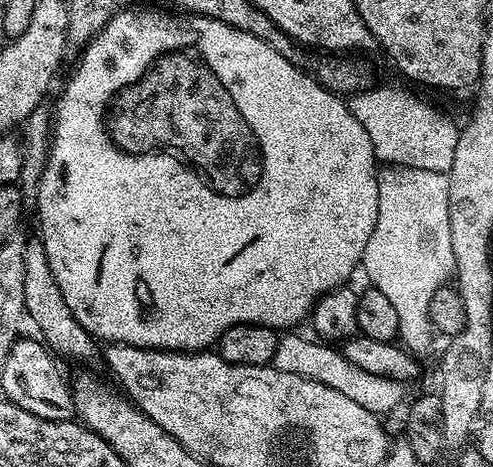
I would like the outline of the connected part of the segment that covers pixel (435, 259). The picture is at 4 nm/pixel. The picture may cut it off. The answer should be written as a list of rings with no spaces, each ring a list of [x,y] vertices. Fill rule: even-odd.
[[[389,165],[379,172],[378,175],[378,214],[376,215],[376,227],[368,239],[368,247],[364,247],[361,268],[366,269],[366,277],[370,280],[369,284],[380,291],[380,295],[388,295],[388,303],[392,303],[392,308],[396,310],[396,319],[398,320],[398,337],[401,344],[405,346],[411,354],[422,353],[430,345],[430,340],[436,337],[434,324],[430,322],[430,304],[432,295],[447,284],[446,281],[455,276],[454,252],[452,251],[452,231],[450,230],[450,220],[448,219],[448,195],[450,194],[450,178],[447,174],[437,173],[436,171],[424,171],[417,167],[408,167],[400,165]]]

